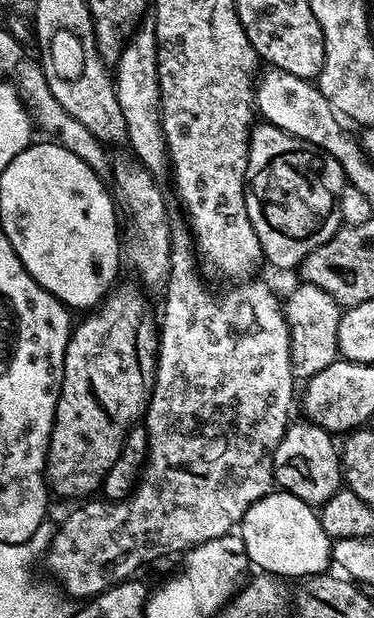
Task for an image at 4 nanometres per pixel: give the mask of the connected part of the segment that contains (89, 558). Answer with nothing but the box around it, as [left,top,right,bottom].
[44,225,296,601]

